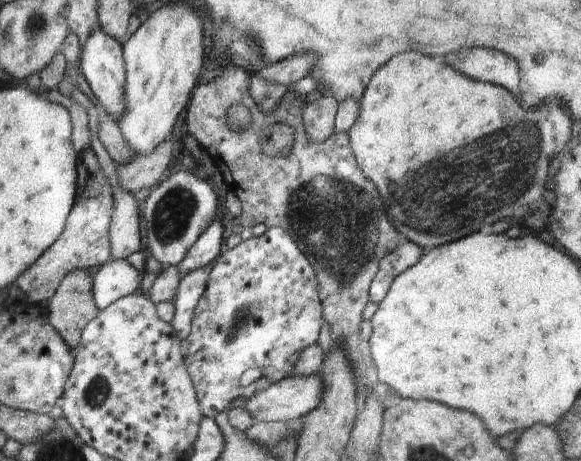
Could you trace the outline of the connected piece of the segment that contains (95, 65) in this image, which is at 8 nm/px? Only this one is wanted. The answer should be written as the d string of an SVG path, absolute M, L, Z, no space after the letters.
M98 30L94 32L82 50L82 58L80 60L80 68L84 74L94 96L104 106L104 110L115 121L120 120L122 112L124 112L124 80L126 80L126 68L124 66L122 44L112 36L108 36L104 31Z

